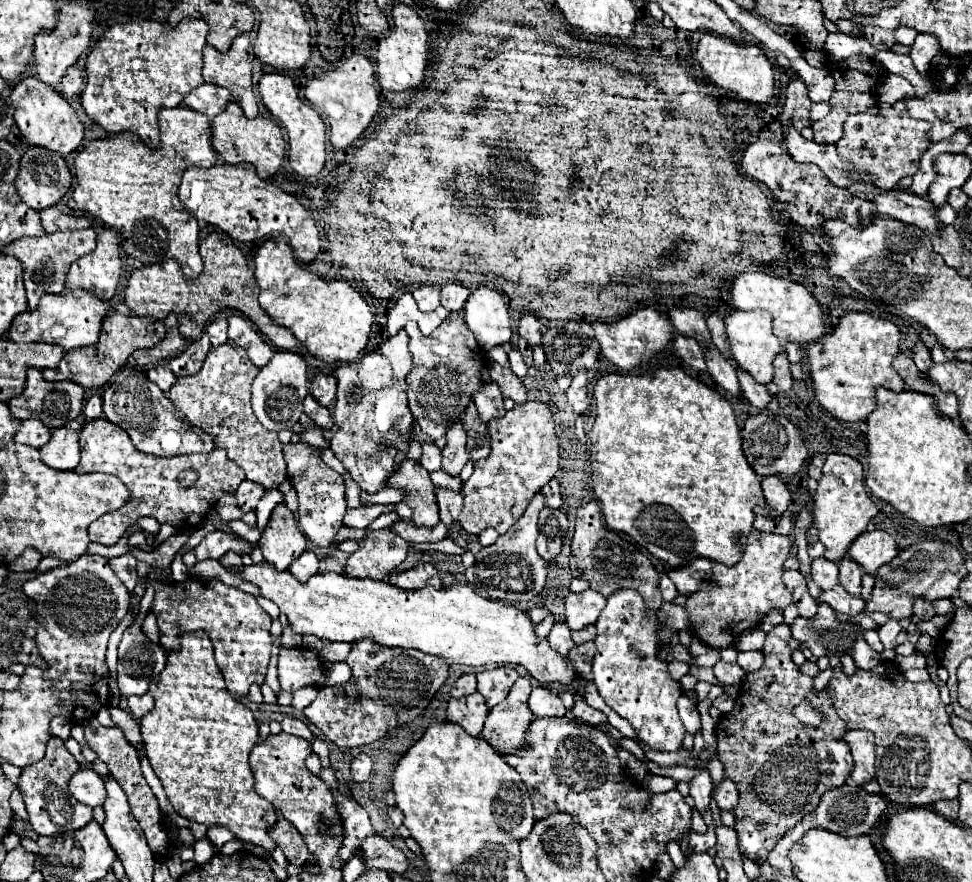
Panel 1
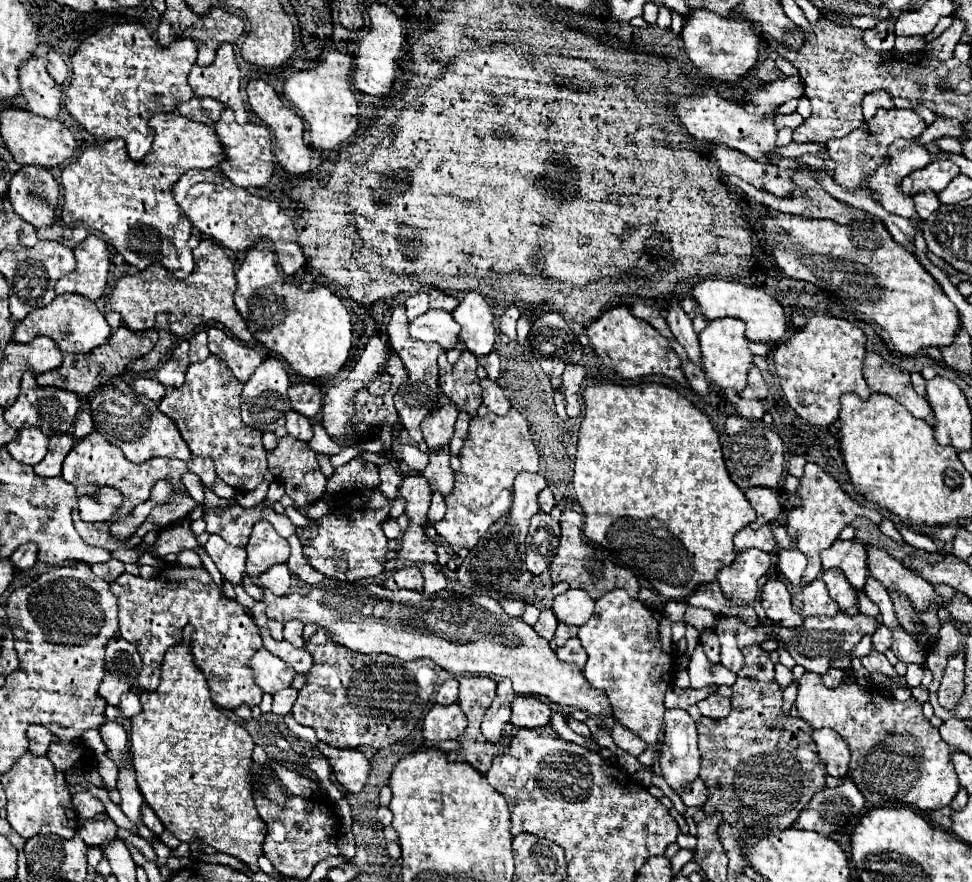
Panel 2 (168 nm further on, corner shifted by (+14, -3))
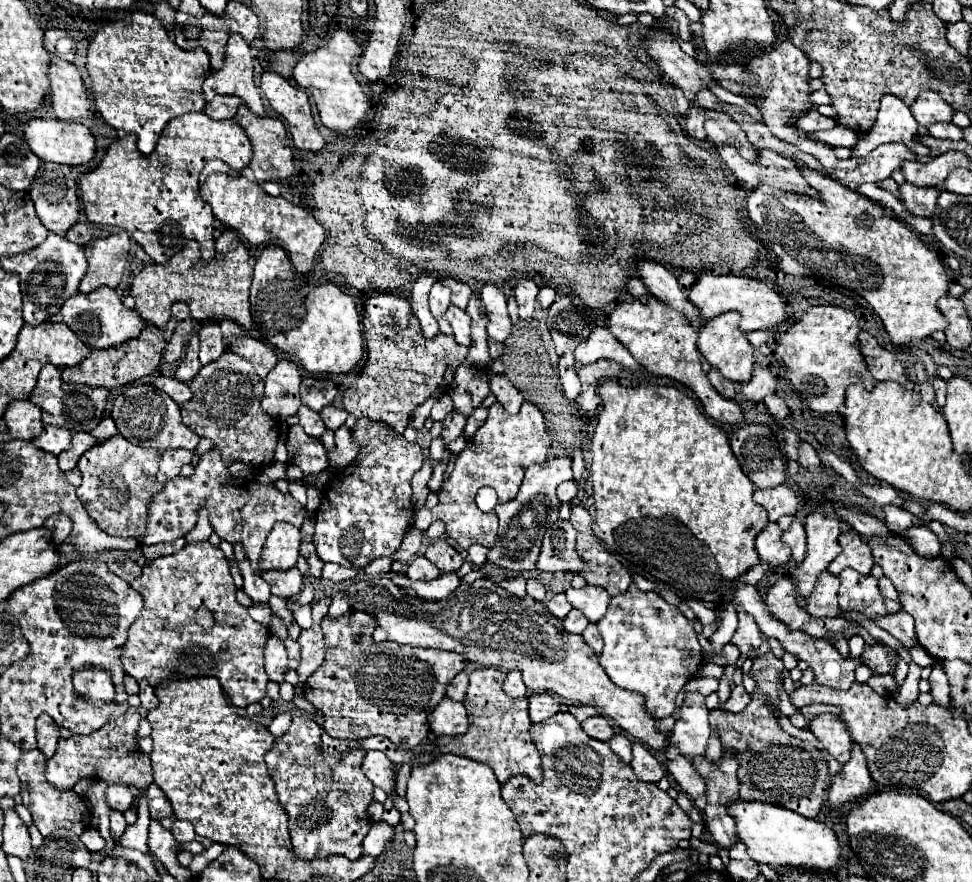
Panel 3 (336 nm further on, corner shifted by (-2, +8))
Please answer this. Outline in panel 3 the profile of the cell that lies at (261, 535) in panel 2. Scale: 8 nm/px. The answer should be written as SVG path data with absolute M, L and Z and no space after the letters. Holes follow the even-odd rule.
M278 522L266 538L260 556L262 570L290 570L296 566L296 552L300 546L300 530L292 524Z

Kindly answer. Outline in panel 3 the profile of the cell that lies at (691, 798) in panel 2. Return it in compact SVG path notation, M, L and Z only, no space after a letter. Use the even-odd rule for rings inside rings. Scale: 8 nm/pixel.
M674 756L672 760L668 760L666 770L670 776L674 776L674 780L678 782L678 786L682 788L682 792L686 792L692 800L698 796L704 796L704 780L698 776L698 772L694 770L694 766L690 764L688 758L684 756Z

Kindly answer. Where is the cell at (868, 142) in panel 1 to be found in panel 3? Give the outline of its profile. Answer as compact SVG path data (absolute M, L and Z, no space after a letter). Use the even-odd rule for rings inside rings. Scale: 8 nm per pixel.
M926 92L912 104L912 114L918 122L930 126L932 122L952 122L954 110L936 92Z

